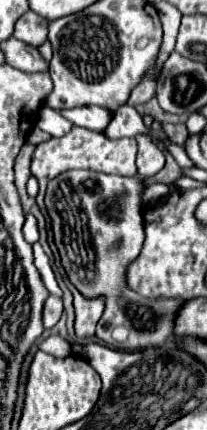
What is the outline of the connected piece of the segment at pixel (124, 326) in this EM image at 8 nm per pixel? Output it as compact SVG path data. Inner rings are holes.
M136 135L138 141L138 175L136 177L120 177L120 175L108 175L108 173L94 173L94 171L66 171L54 177L48 183L46 189L46 211L52 221L54 231L54 243L60 251L62 267L70 279L70 283L84 295L84 297L96 297L106 295L106 309L104 315L98 321L96 337L104 343L112 345L118 351L144 351L148 347L164 347L168 345L168 337L174 335L176 325L176 311L186 303L184 299L144 299L130 291L124 283L124 271L126 265L138 255L142 243L144 243L144 219L140 213L140 191L142 191L142 179L152 177L152 173L158 173L164 163L164 153L156 145L156 141L150 135Z

